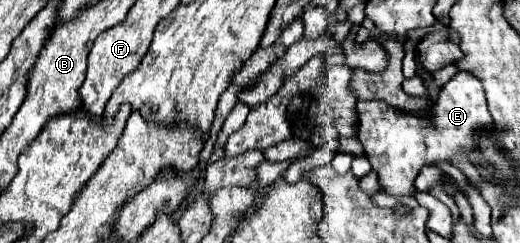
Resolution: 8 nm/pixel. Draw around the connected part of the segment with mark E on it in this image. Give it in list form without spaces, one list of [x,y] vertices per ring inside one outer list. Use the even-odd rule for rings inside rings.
[[[459,71],[439,93],[433,105],[433,115],[427,119],[393,109],[385,101],[357,103],[359,127],[357,137],[373,169],[379,175],[379,183],[391,195],[413,195],[413,181],[423,165],[447,161],[451,155],[469,155],[475,149],[477,129],[491,127],[489,109],[485,103],[485,93],[481,91],[481,81],[465,71]]]

